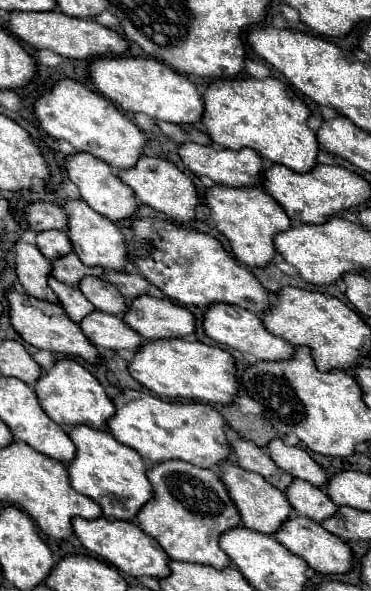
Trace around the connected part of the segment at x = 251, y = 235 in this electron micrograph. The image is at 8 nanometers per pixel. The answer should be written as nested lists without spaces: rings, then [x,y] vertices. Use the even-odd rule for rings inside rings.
[[[216,184],[212,188],[206,188],[204,202],[210,210],[208,220],[230,242],[232,252],[246,266],[266,266],[274,254],[274,236],[290,228],[290,218],[286,216],[282,206],[272,200],[272,196],[266,194],[260,186],[230,188]]]

